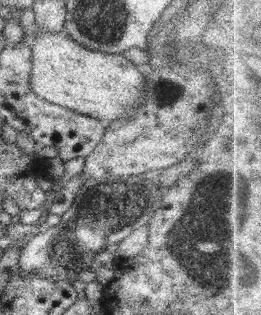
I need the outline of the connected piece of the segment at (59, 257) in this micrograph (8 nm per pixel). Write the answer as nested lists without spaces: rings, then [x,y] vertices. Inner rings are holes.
[[[142,175],[118,177],[114,180],[104,180],[98,178],[88,178],[80,183],[73,205],[61,216],[61,221],[55,227],[45,227],[42,232],[33,236],[26,246],[21,250],[19,257],[19,269],[22,273],[30,275],[42,275],[50,277],[52,281],[77,280],[77,275],[81,271],[90,269],[90,265],[96,254],[103,252],[110,244],[118,244],[124,240],[133,230],[141,226],[152,224],[156,210],[160,209],[165,203],[163,196],[165,188],[158,185],[156,179],[144,179]]]

